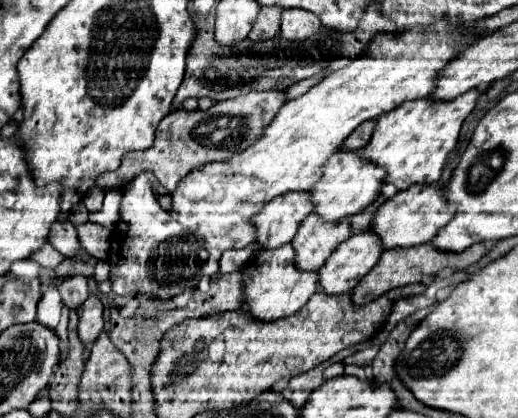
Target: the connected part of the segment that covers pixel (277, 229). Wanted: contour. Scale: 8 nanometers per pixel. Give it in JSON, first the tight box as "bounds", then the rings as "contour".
{"bounds":[251,192,311,248],"contour":[[[307,192],[285,194],[267,202],[267,206],[263,206],[263,210],[251,218],[257,234],[255,242],[261,248],[281,248],[283,244],[291,242],[295,230],[309,210],[311,202],[307,202]]]}

